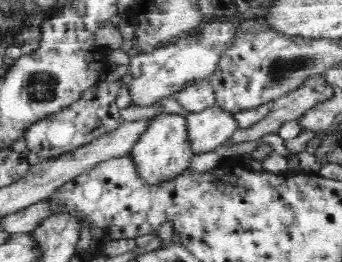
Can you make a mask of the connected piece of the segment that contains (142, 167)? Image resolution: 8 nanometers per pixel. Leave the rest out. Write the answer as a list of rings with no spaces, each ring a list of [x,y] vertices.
[[[163,111],[152,121],[130,152],[135,174],[148,188],[157,188],[166,181],[174,181],[184,175],[195,156],[187,143],[186,118],[181,114],[165,114]]]

